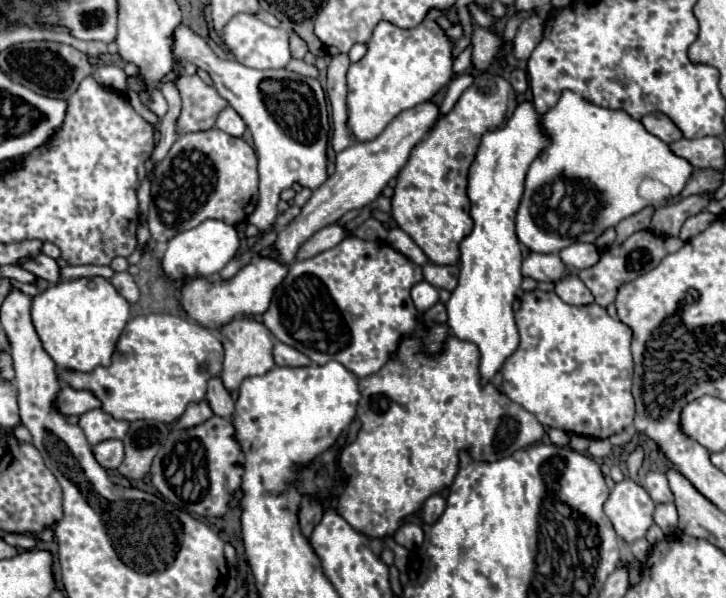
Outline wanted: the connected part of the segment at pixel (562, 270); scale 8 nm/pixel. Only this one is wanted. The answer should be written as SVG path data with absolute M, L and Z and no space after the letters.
M532 252L522 262L522 274L538 282L556 282L556 278L564 278L564 274L568 274L568 266L560 260L558 254Z

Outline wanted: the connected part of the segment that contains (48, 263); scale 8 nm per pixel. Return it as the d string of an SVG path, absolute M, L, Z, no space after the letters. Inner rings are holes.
M38 254L32 260L22 260L20 266L24 266L24 270L32 272L38 278L44 278L48 284L58 284L60 282L60 266L56 264L56 260L48 258L46 254Z

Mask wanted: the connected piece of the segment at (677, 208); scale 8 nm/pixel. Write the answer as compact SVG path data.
M688 196L676 204L656 208L650 230L658 236L678 236L684 220L702 212L708 202L710 198L704 198L704 196Z

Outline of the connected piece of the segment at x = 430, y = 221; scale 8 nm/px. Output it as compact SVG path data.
M488 72L478 74L456 106L412 150L406 166L398 174L392 216L434 264L454 266L460 260L460 242L472 232L472 218L468 214L472 204L466 194L468 170L476 158L482 134L498 128L506 120L512 102L516 102L516 92L508 80Z

